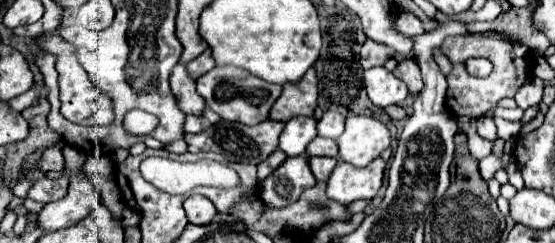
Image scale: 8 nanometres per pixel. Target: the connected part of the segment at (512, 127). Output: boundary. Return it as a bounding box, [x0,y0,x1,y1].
[485,110,521,143]

